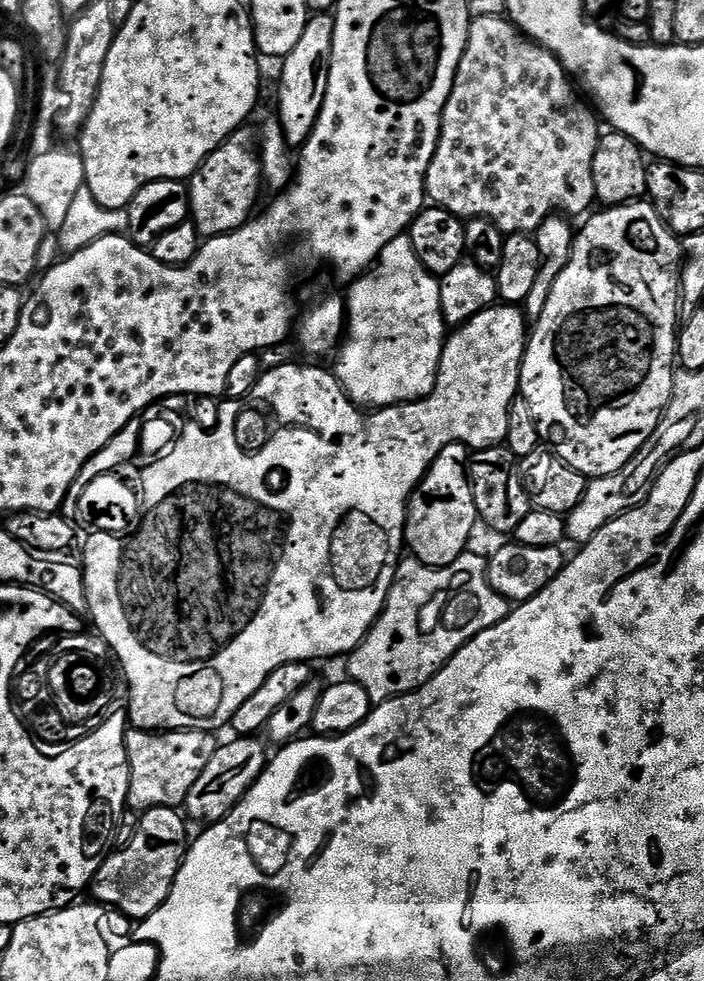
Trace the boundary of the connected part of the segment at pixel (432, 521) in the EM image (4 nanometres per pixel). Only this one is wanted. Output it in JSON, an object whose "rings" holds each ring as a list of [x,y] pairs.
{"rings":[[[451,444],[434,458],[408,501],[408,520],[404,524],[407,551],[426,566],[445,568],[469,551],[468,539],[476,524],[478,517],[470,479],[470,450],[465,444]]]}

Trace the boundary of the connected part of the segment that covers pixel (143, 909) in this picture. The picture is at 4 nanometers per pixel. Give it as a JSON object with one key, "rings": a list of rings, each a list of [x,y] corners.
{"rings":[[[151,808],[149,812],[143,813],[140,817],[140,825],[136,827],[134,838],[120,846],[124,848],[118,849],[119,847],[117,847],[104,859],[102,866],[97,870],[96,877],[92,879],[90,885],[91,899],[117,913],[123,914],[125,912],[126,915],[133,916],[133,921],[136,922],[145,920],[150,914],[154,914],[154,910],[161,908],[174,886],[178,870],[190,847],[189,821],[183,815],[180,817],[180,814],[175,808]]]}

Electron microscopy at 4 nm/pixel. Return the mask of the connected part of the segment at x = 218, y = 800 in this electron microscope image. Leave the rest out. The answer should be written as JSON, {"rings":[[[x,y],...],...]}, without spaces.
{"rings":[[[256,736],[232,738],[229,744],[221,743],[217,747],[214,758],[210,758],[210,766],[206,766],[198,782],[190,786],[186,809],[193,821],[201,820],[201,825],[211,826],[235,813],[241,801],[251,793],[252,785],[265,775],[268,767],[270,752],[264,749],[265,741],[261,740]]]}

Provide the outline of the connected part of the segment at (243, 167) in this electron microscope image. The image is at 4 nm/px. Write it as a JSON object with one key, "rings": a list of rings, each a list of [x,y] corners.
{"rings":[[[248,126],[239,128],[226,142],[222,142],[222,146],[218,146],[218,150],[210,153],[190,177],[190,219],[200,231],[201,237],[221,236],[238,230],[253,219],[257,211],[256,199],[260,196],[260,188],[262,189],[264,169],[260,167],[257,133],[250,129]]]}

